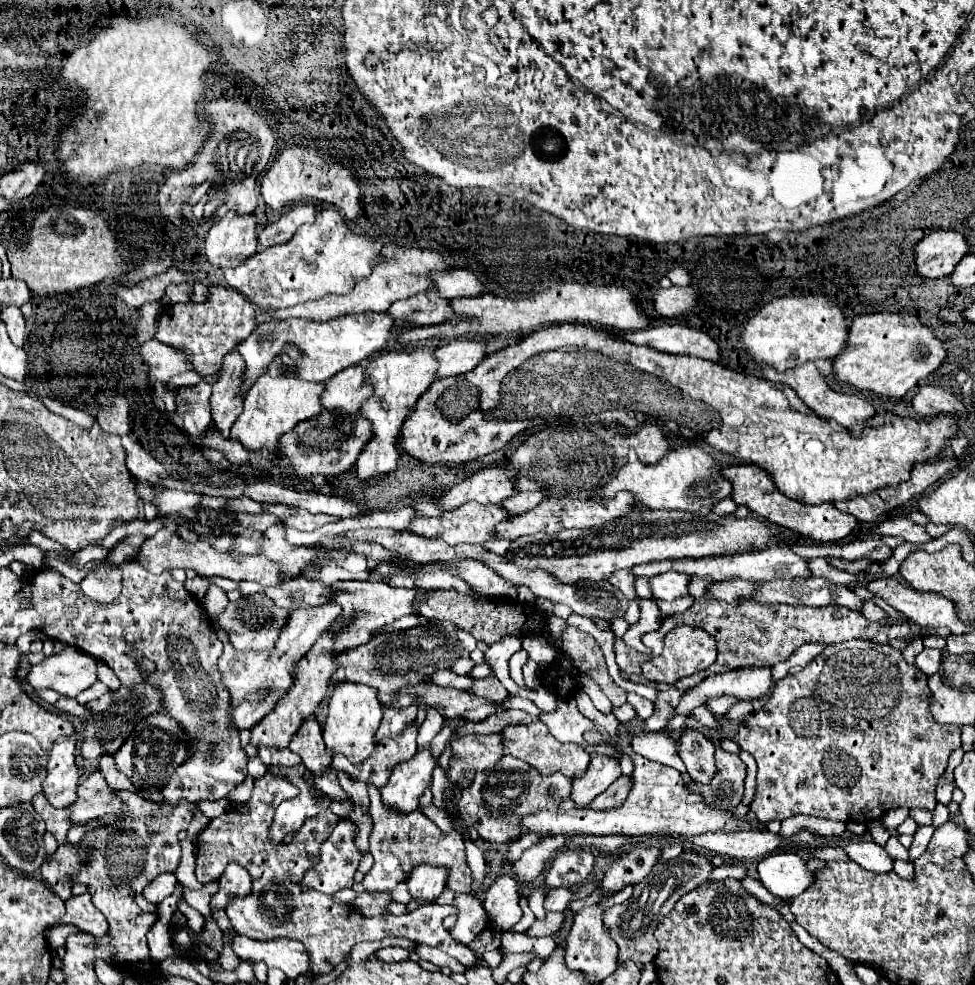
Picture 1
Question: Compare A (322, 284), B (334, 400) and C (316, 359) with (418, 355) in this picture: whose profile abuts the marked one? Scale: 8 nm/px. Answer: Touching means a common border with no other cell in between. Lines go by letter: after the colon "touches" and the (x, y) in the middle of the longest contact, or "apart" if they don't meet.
A: apart
B: touches (366, 384)
C: touches (373, 354)

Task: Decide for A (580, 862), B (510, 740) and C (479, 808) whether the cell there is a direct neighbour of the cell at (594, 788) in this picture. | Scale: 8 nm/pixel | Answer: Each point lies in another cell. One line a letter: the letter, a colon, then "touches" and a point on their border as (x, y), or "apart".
A: apart
B: touches (585, 771)
C: touches (570, 789)

